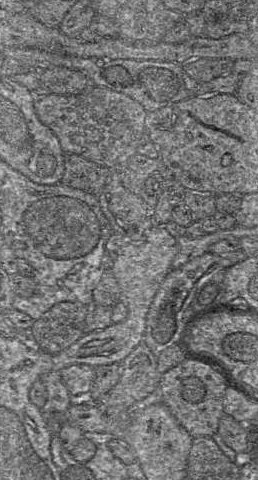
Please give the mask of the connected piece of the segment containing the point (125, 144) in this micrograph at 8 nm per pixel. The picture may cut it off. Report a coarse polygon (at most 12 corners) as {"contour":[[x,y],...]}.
{"contour":[[92,86],[34,96],[73,153],[122,172],[147,132],[129,96]]}

